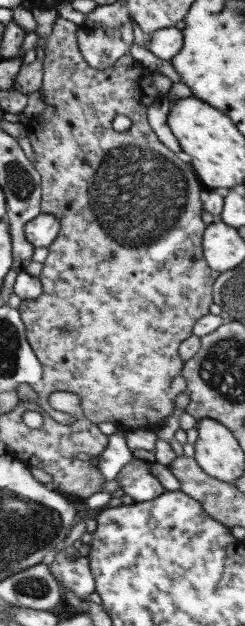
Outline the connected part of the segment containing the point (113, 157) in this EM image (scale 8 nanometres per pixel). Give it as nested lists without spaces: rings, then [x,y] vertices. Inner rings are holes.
[[[57,17],[51,27],[51,34],[46,38],[45,54],[42,61],[42,83],[40,91],[45,101],[45,108],[37,115],[28,118],[26,124],[26,137],[29,139],[31,151],[35,157],[34,169],[40,174],[40,212],[50,214],[58,220],[58,233],[49,246],[49,251],[42,263],[38,276],[41,284],[41,294],[37,298],[21,299],[18,306],[20,319],[24,323],[24,333],[27,342],[37,357],[42,368],[42,377],[39,383],[33,386],[40,395],[37,405],[53,420],[63,422],[61,418],[67,415],[59,414],[46,400],[52,392],[72,392],[79,397],[82,416],[93,424],[110,422],[120,429],[136,430],[153,428],[156,423],[163,421],[171,415],[174,404],[173,398],[181,392],[175,386],[174,376],[180,374],[184,362],[179,358],[178,346],[182,340],[192,335],[192,326],[201,316],[209,313],[212,303],[212,286],[218,272],[211,270],[202,253],[202,234],[204,228],[201,218],[202,202],[199,201],[201,182],[197,182],[194,170],[189,164],[181,162],[171,150],[167,150],[157,139],[156,134],[146,121],[146,108],[157,100],[159,92],[152,85],[150,76],[153,72],[141,68],[129,53],[120,56],[112,66],[105,70],[93,70],[82,59],[77,47],[77,26],[69,20]],[[123,114],[130,120],[130,127],[123,132],[116,132],[111,127],[111,120]]]

